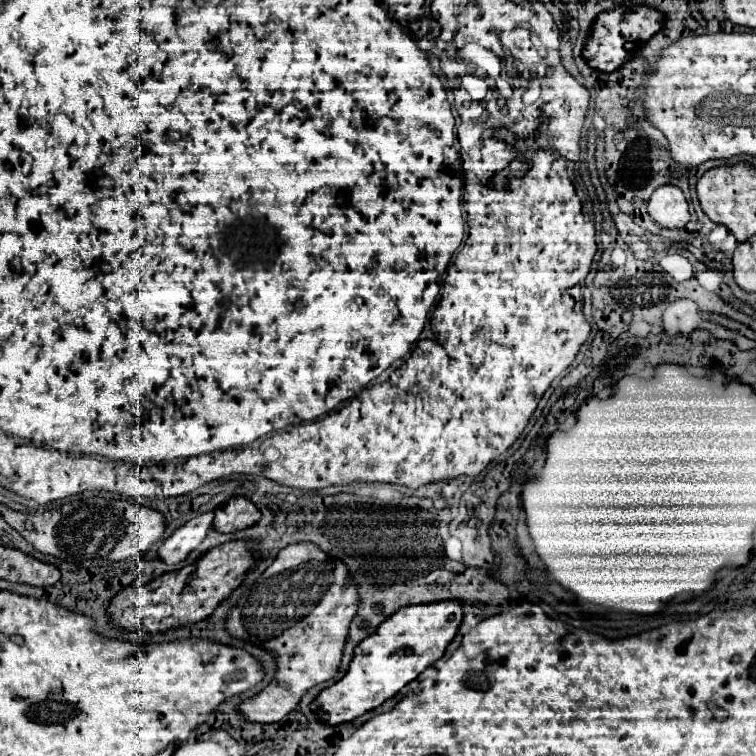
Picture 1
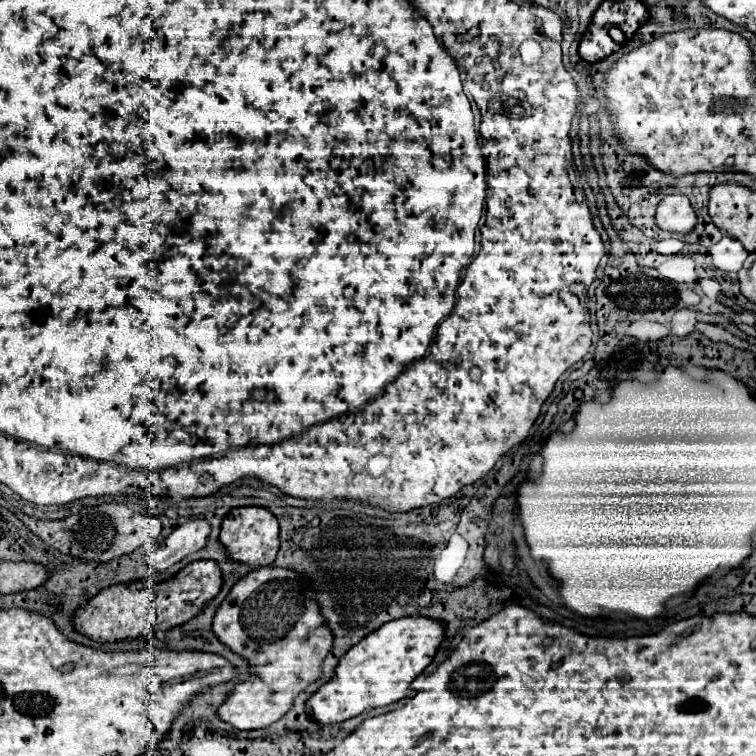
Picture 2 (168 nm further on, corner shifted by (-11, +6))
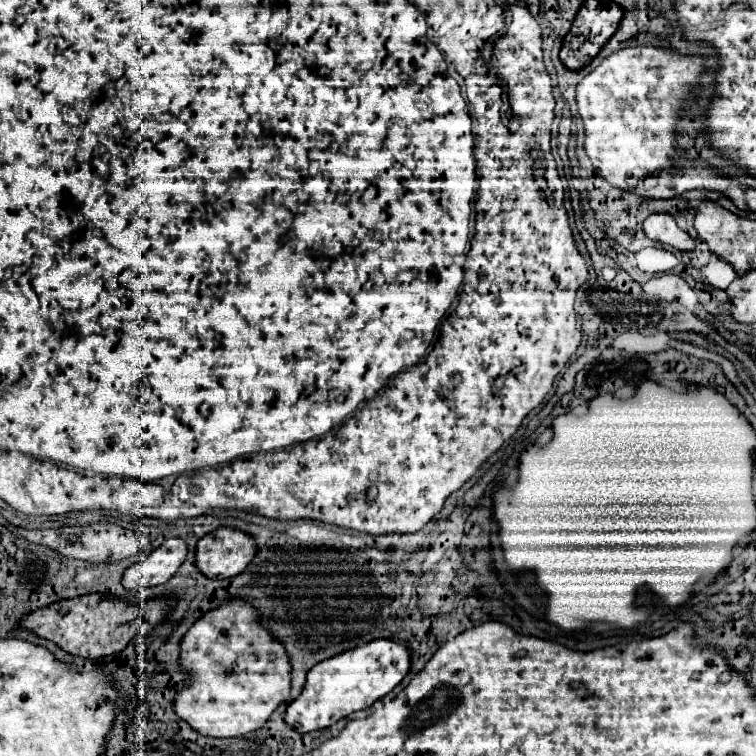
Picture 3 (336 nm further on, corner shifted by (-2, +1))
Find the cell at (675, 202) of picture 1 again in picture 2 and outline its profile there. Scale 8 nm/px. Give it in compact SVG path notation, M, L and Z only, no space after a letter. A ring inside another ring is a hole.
M683 194L665 196L657 206L655 220L661 230L677 232L677 234L687 234L697 224L697 216L695 216L687 196L683 196Z

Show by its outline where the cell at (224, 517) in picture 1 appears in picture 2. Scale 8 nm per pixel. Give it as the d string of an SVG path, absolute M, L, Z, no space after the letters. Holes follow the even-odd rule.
M235 508L231 510L221 524L219 542L227 550L231 562L241 562L247 566L269 566L273 564L279 550L279 524L277 518L267 508Z

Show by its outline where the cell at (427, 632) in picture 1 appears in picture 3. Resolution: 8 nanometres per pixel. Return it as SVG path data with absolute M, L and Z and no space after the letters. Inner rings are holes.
M370 641L370 645L360 645L358 649L334 655L310 669L302 695L286 709L286 723L300 733L308 733L326 729L354 711L368 709L408 675L410 663L410 649L400 641Z

